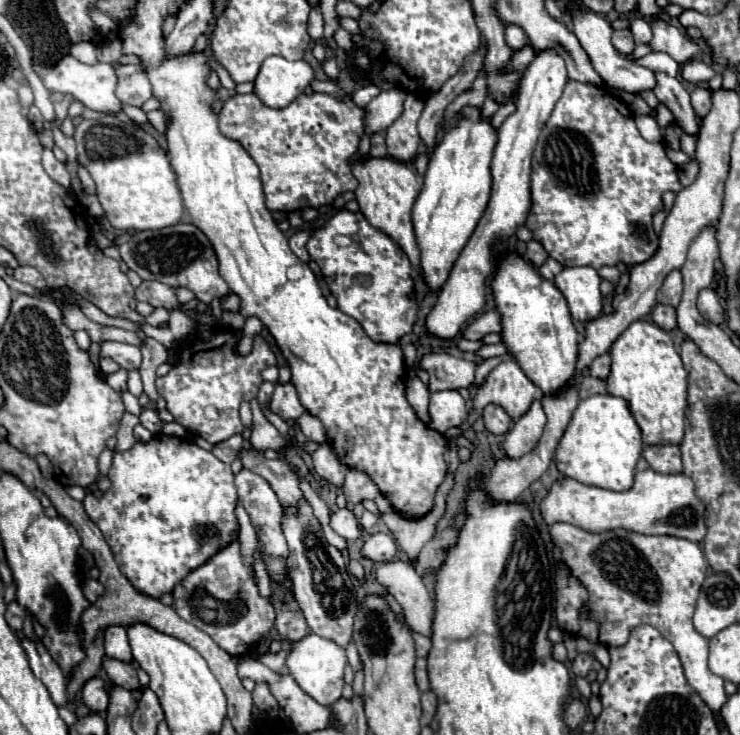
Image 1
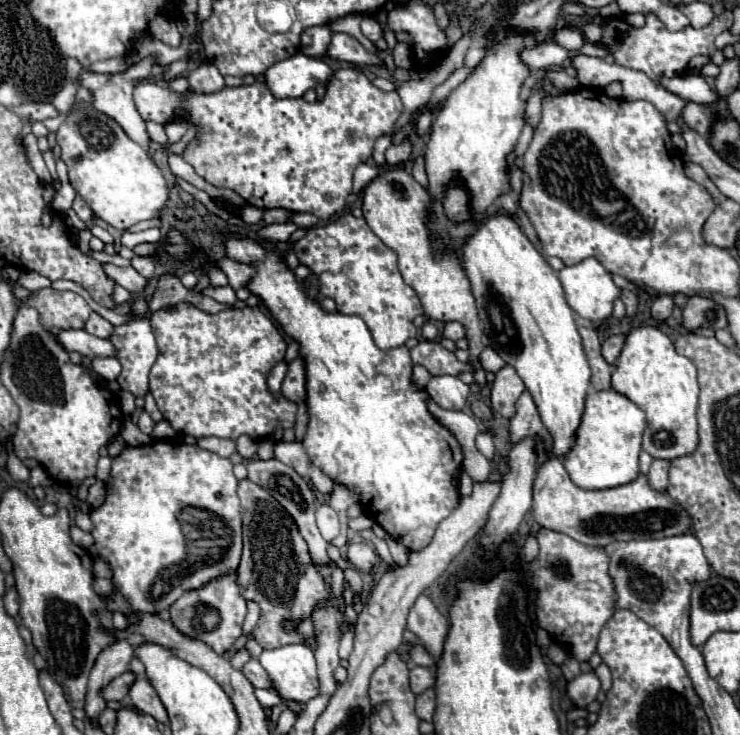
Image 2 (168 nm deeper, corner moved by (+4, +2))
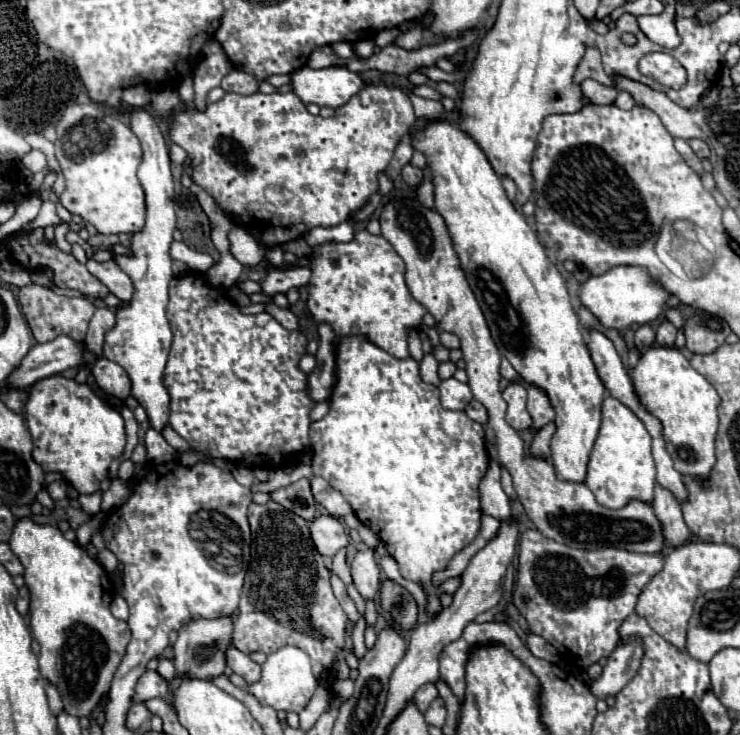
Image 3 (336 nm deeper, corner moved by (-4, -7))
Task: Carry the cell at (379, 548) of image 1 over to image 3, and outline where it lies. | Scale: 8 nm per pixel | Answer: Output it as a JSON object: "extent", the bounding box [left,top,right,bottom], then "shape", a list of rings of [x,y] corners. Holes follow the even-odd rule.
{"extent":[352,551,380,601],"shape":[[[374,551],[356,553],[352,563],[352,581],[364,601],[374,601],[380,589],[380,565],[376,561]]]}

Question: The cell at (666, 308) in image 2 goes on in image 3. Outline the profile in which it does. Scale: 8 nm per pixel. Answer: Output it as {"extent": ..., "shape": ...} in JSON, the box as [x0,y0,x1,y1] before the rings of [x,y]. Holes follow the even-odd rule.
{"extent":[656,321,676,347],"shape":[[[664,321],[656,331],[656,343],[662,347],[672,347],[676,341],[676,327],[670,321]]]}

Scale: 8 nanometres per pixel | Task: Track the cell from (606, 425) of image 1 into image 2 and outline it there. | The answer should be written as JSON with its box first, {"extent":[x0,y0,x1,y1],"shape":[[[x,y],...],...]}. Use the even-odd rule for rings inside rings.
{"extent":[564,390,646,490],"shape":[[[614,390],[588,394],[574,446],[568,454],[564,454],[564,466],[570,480],[584,490],[604,490],[636,480],[644,426],[646,420],[642,408],[634,406],[634,402],[630,402],[624,394]]]}

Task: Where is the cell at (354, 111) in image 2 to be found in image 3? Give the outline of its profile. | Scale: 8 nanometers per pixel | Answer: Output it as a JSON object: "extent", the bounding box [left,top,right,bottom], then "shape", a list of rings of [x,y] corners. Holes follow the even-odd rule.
{"extent":[170,85,416,247],"shape":[[[368,85],[368,87],[364,87],[346,105],[338,107],[336,113],[328,119],[324,119],[320,115],[310,115],[306,105],[292,91],[290,93],[272,93],[272,95],[266,95],[266,93],[254,93],[254,95],[226,93],[220,101],[210,103],[206,107],[206,111],[196,111],[194,107],[184,107],[180,113],[172,115],[170,137],[172,137],[174,143],[184,147],[186,153],[192,157],[192,181],[196,185],[200,185],[210,197],[214,197],[218,207],[232,219],[232,223],[240,225],[240,227],[246,227],[250,233],[254,233],[262,247],[276,247],[276,245],[282,245],[282,243],[288,243],[292,239],[298,239],[298,237],[306,235],[314,227],[340,225],[340,223],[348,221],[358,209],[362,209],[366,205],[366,201],[370,199],[370,195],[378,191],[378,173],[382,173],[388,167],[396,145],[410,131],[414,121],[416,121],[416,115],[414,115],[414,109],[412,109],[412,103],[410,103],[408,95],[400,89],[396,89],[396,87],[386,87],[386,85],[378,85],[378,87]]]}

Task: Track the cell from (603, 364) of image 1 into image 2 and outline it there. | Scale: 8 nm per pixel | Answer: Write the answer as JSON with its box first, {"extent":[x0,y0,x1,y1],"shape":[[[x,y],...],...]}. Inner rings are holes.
{"extent":[602,336,624,364],"shape":[[[608,336],[604,342],[602,342],[602,358],[608,362],[608,364],[614,364],[620,350],[622,350],[622,344],[624,344],[624,336]]]}

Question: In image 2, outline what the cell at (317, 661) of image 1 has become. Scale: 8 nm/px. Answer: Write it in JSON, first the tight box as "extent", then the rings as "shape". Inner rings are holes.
{"extent":[258,644,320,704],"shape":[[[306,644],[264,650],[258,660],[284,700],[306,704],[310,698],[318,696],[320,682],[316,658]]]}

